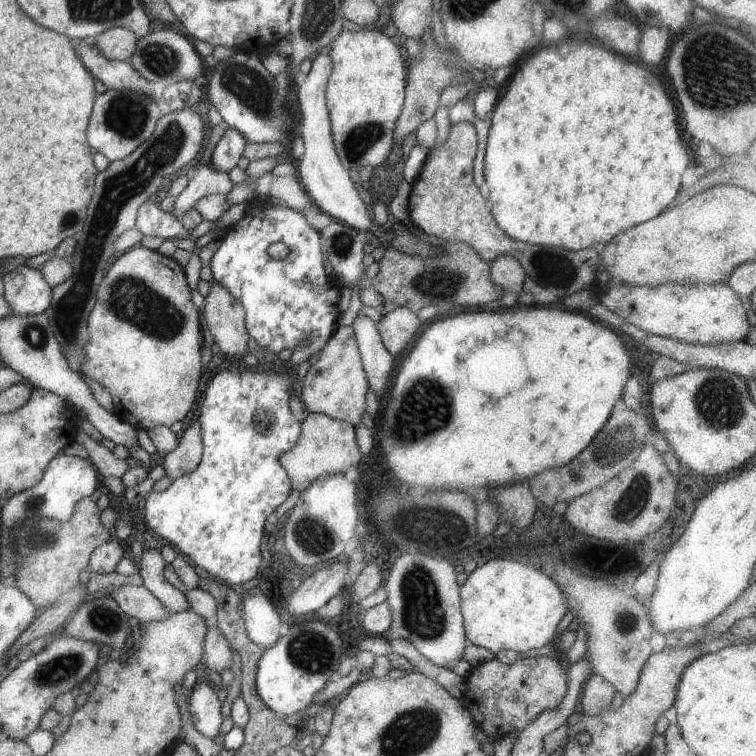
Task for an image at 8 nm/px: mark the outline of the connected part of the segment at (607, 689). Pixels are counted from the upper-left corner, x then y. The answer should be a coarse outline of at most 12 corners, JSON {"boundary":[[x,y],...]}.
{"boundary":[[600,675],[582,687],[579,706],[586,716],[609,708],[616,692]]}

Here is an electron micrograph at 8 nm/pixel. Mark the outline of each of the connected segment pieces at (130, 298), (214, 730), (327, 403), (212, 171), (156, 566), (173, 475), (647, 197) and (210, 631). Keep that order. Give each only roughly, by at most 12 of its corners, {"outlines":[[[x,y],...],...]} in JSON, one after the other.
{"outlines":[[[145,242],[108,267],[81,376],[143,431],[202,367],[182,268]],[[207,683],[192,687],[186,710],[192,728],[213,741],[222,722]],[[352,326],[305,374],[302,407],[354,428],[368,385]],[[208,164],[193,167],[185,189],[175,196],[181,216],[206,195],[227,195],[227,172]],[[144,551],[142,586],[169,615],[189,611],[184,593],[164,580],[159,551]],[[200,426],[179,433],[174,450],[161,462],[164,477],[192,472],[202,447]],[[569,42],[514,68],[483,164],[496,226],[581,251],[689,162],[663,84]],[[213,622],[202,639],[207,669],[231,666],[229,642]]]}

